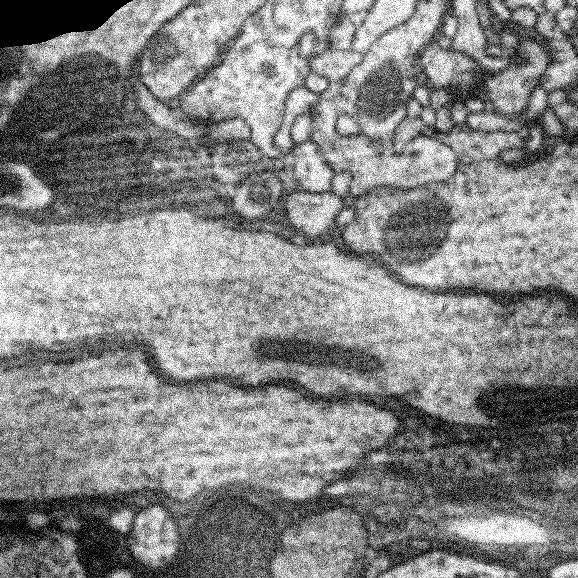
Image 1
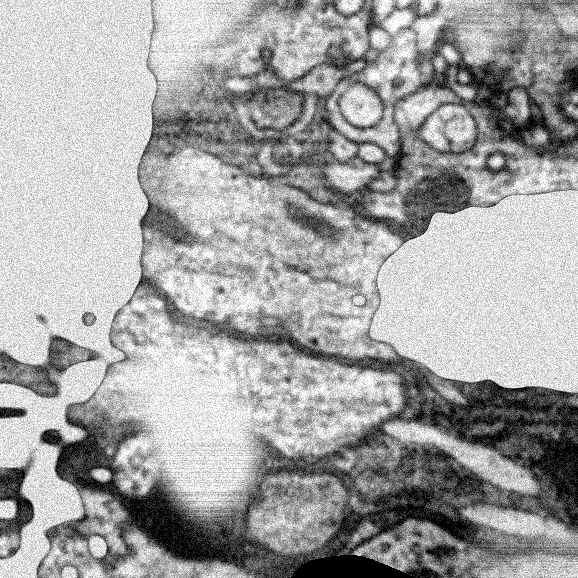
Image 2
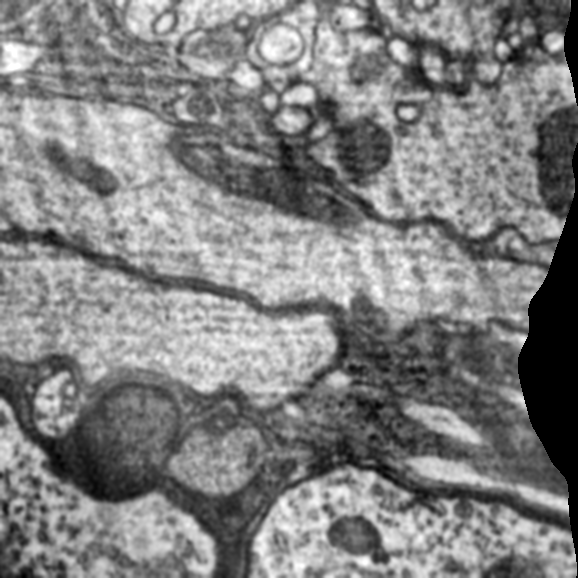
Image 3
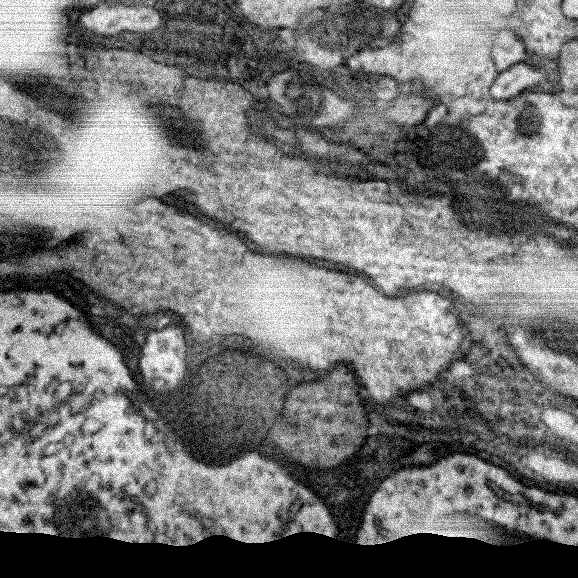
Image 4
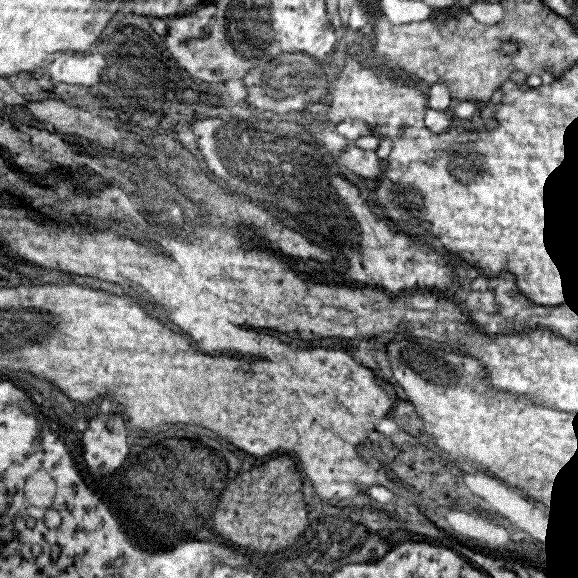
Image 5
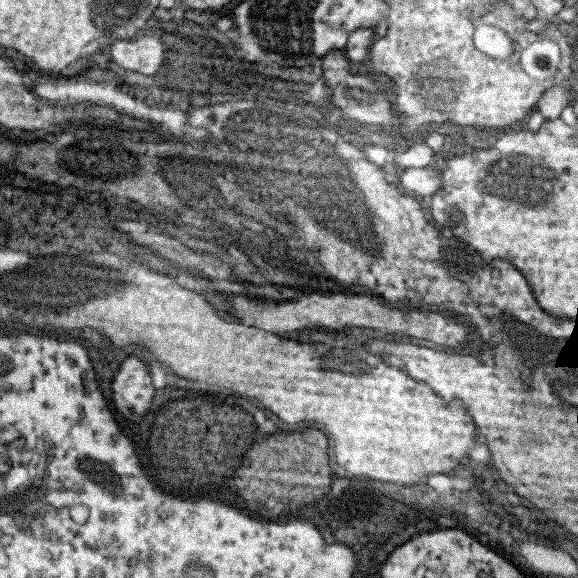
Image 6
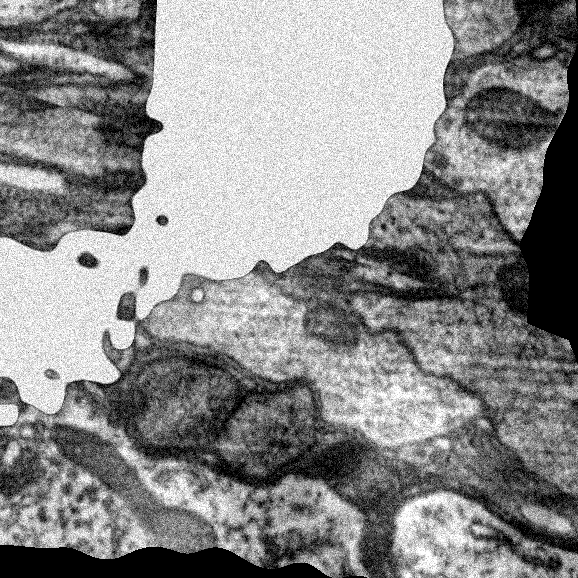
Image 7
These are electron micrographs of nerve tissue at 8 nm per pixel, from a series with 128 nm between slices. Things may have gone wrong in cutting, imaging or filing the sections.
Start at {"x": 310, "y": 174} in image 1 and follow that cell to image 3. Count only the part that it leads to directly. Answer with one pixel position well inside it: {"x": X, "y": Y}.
{"x": 270, "y": 101}

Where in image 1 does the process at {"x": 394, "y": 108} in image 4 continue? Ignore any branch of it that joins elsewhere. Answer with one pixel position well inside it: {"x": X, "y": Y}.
{"x": 314, "y": 213}

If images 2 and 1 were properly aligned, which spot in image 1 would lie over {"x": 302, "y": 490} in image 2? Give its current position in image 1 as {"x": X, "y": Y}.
{"x": 325, "y": 529}

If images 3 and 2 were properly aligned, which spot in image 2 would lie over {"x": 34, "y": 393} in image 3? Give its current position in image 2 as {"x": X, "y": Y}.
{"x": 117, "y": 445}

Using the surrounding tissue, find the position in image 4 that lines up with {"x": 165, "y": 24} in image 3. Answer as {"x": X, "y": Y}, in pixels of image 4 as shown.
{"x": 267, "y": 7}

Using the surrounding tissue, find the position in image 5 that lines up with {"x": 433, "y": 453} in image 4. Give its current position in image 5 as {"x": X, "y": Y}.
{"x": 372, "y": 541}

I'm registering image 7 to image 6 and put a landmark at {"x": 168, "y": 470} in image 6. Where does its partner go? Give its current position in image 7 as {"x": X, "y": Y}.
{"x": 150, "y": 440}

